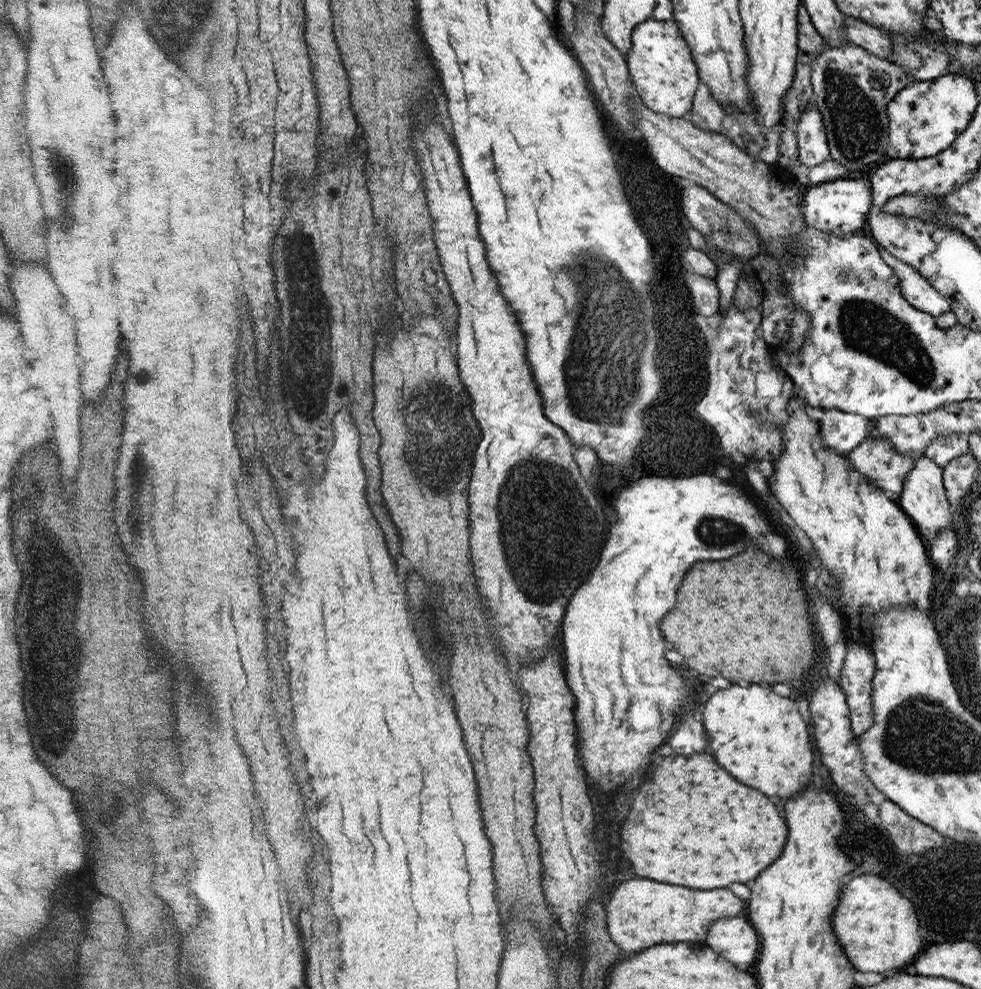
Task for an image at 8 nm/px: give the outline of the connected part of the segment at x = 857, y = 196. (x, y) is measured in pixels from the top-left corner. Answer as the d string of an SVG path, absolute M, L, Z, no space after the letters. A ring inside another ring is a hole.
M840 178L808 188L805 198L806 222L814 229L840 238L865 231L873 194L869 180Z

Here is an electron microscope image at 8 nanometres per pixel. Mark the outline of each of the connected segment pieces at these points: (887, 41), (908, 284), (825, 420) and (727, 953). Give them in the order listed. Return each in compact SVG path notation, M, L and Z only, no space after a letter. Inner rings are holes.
M846 15L845 22L846 34L849 35L850 42L865 48L882 59L889 58L893 49L891 34L866 24L859 18L852 18Z
M879 246L881 257L884 262L889 263L891 267L896 271L898 278L901 280L900 289L902 290L902 297L906 299L912 306L917 307L918 310L926 311L934 318L944 314L951 310L950 303L942 297L942 294L938 293L925 277L922 276L911 264L902 262L899 258L896 258L894 254L890 254L890 251Z
M823 409L824 416L820 420L823 445L847 456L870 436L872 421L861 414L844 412L838 409Z
M746 916L724 918L714 922L714 930L710 930L708 946L714 946L718 954L730 958L736 966L750 966L760 948L757 930L752 928Z

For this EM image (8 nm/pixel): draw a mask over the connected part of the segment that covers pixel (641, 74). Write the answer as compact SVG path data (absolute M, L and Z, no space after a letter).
M648 19L632 31L633 47L625 54L631 81L636 94L653 111L680 118L692 108L692 98L698 88L696 60L685 37L680 36L677 23Z

